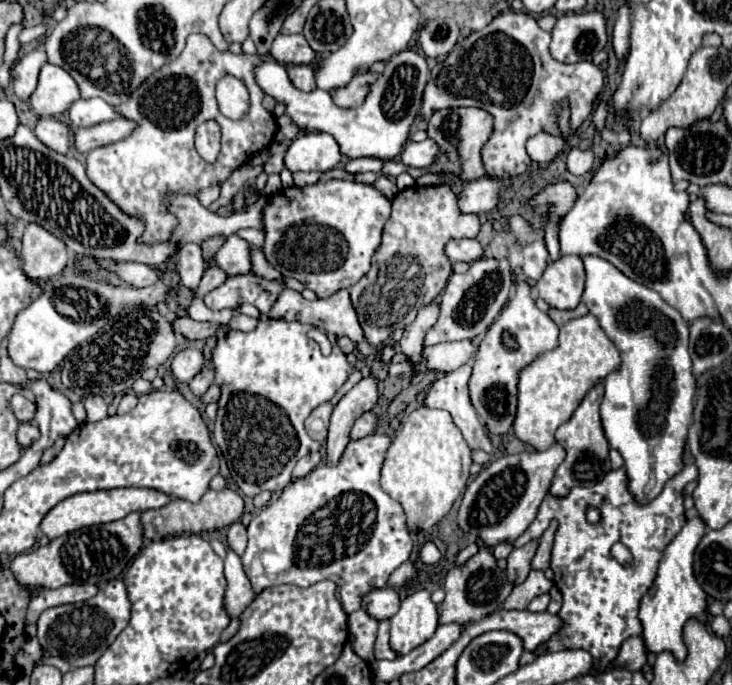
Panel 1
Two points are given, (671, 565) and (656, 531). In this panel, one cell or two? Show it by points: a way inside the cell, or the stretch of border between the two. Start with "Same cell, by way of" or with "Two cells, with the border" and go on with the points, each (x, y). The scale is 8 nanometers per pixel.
Two cells, with the border (641, 636), (643, 626), (638, 618), (640, 602), (646, 595), (646, 592), (654, 585), (660, 562), (664, 557), (664, 550), (680, 533), (689, 517)

